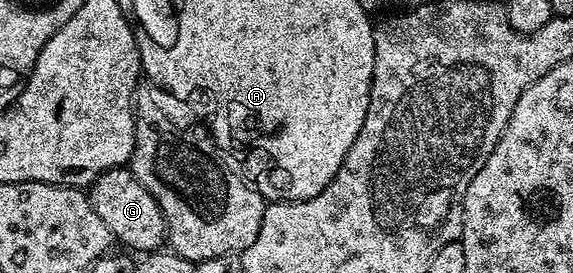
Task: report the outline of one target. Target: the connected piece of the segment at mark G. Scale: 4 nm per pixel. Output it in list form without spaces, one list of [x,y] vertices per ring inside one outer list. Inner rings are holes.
[[[128,168],[105,170],[88,187],[87,197],[91,208],[99,212],[99,220],[111,228],[114,239],[123,242],[130,251],[139,250],[141,254],[158,251],[165,242],[167,231],[165,217],[151,192],[139,184],[139,180]],[[161,245],[161,246],[160,246]],[[133,249],[133,250],[132,250]]]

